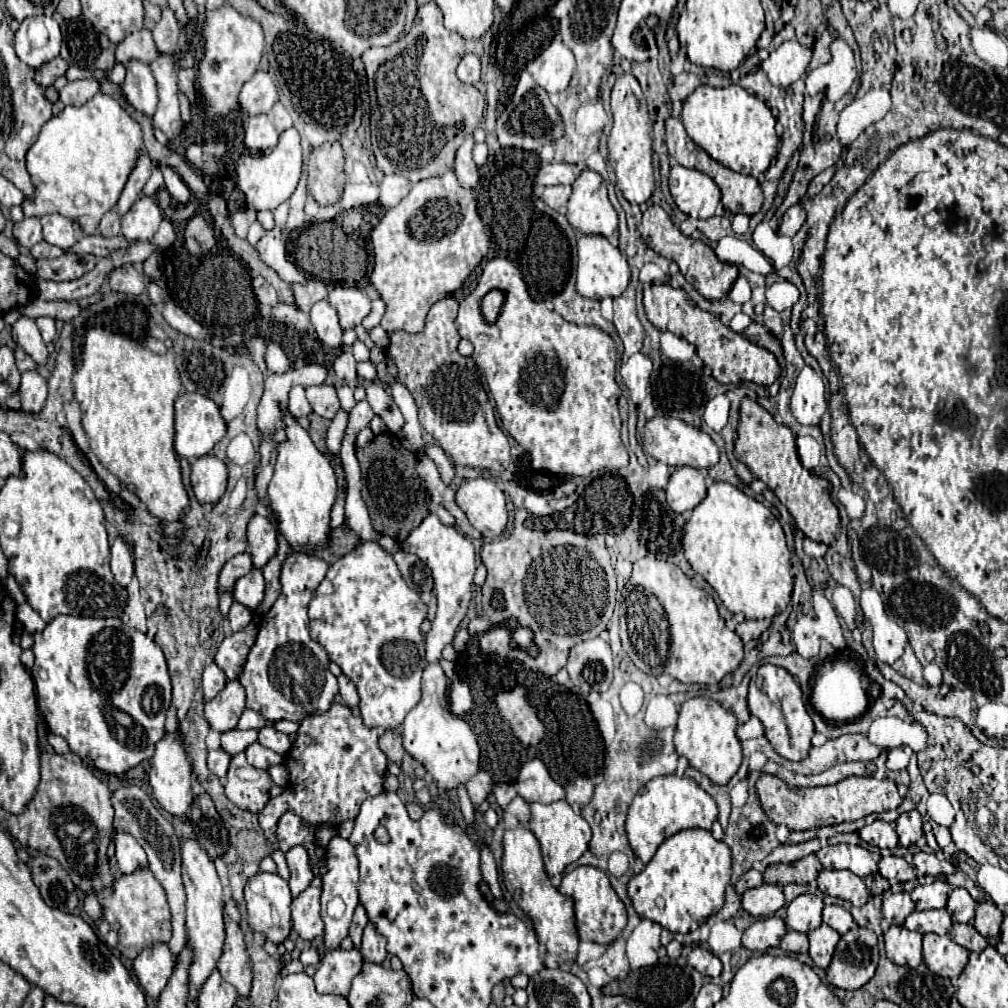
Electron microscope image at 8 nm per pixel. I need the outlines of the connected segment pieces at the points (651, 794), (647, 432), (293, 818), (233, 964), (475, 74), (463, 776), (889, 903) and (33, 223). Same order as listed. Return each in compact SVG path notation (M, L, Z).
M664 775L648 781L642 787L642 791L634 797L626 819L626 833L634 855L642 863L648 863L654 857L660 843L664 843L668 837L684 829L710 831L716 817L718 817L718 809L714 799L706 791L702 791L692 779L678 777L678 775Z
M674 417L650 419L642 429L642 445L650 457L654 457L656 461L666 463L670 467L688 465L688 467L696 467L696 469L710 469L718 463L718 447L710 439L710 435L706 435L704 431L694 429L688 423L674 419Z
M292 811L284 813L282 819L278 821L278 847L286 853L290 847L294 845L304 845L308 849L310 855L310 863L312 863L312 871L314 873L324 873L324 863L322 865L314 865L314 859L318 855L322 855L322 851L314 845L314 827L306 827L298 815L294 815Z
M234 899L224 901L224 925L226 925L226 941L224 951L218 959L220 975L236 987L238 997L248 999L248 991L252 991L252 961L248 959L244 933L240 929L240 911Z
M466 53L458 65L458 79L464 83L476 85L480 81L480 59L472 53Z
M438 663L426 665L422 675L422 699L402 723L402 741L404 749L432 775L436 787L450 791L480 771L480 747L470 725L452 713L446 699L446 687L448 677L444 669Z
M894 893L882 903L882 917L890 925L902 925L912 911L914 911L914 903L910 899L910 893Z
M26 217L14 223L14 239L24 247L34 247L42 241L42 227L38 217Z

